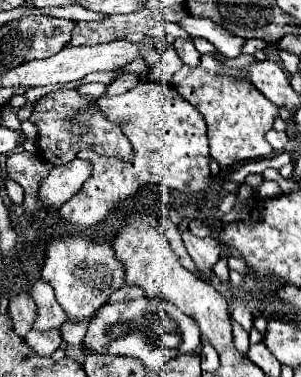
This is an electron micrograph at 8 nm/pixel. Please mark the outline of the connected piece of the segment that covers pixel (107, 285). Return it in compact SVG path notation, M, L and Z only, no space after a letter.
M89 237L57 239L45 249L45 263L41 267L41 279L55 289L57 303L67 315L67 321L79 323L91 319L101 305L105 305L113 291L125 285L125 267L115 257L115 249L107 241L95 241Z

